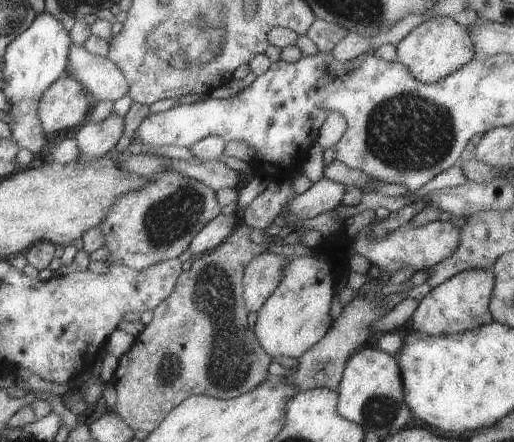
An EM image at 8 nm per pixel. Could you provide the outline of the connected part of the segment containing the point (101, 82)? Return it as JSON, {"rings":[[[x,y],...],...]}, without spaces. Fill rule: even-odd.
{"rings":[[[70,45],[66,74],[78,79],[86,88],[92,108],[100,100],[115,102],[128,93],[126,77],[116,63],[88,52],[84,45]]]}

